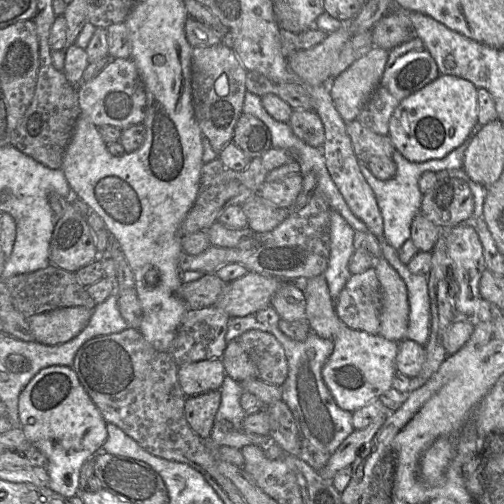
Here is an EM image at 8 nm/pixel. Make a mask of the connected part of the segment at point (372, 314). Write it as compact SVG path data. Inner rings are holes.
M374 267L350 276L334 302L334 309L347 327L379 333L382 292Z

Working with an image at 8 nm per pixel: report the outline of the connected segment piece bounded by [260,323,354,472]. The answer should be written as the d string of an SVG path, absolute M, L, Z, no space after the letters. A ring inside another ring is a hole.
M262 324L266 333L273 335L282 345L287 363L288 376L281 385L282 401L288 406L297 424L301 439L299 458L320 472L341 443L354 431L353 412L341 409L322 378L322 369L334 349L330 339L324 339L312 331L303 342L290 339L278 326Z

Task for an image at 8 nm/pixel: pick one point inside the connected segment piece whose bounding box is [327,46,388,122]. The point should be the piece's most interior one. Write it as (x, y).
(350, 90)

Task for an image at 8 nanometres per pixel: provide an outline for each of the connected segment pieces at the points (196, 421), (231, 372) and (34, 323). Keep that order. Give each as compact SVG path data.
M219 390L186 398L184 406L186 421L202 440L210 439L220 402Z
M238 338L227 343L221 358L226 375L236 382L258 379L258 370L240 345Z
M84 306L63 307L27 318L36 342L59 345L76 337L87 325L92 310Z

